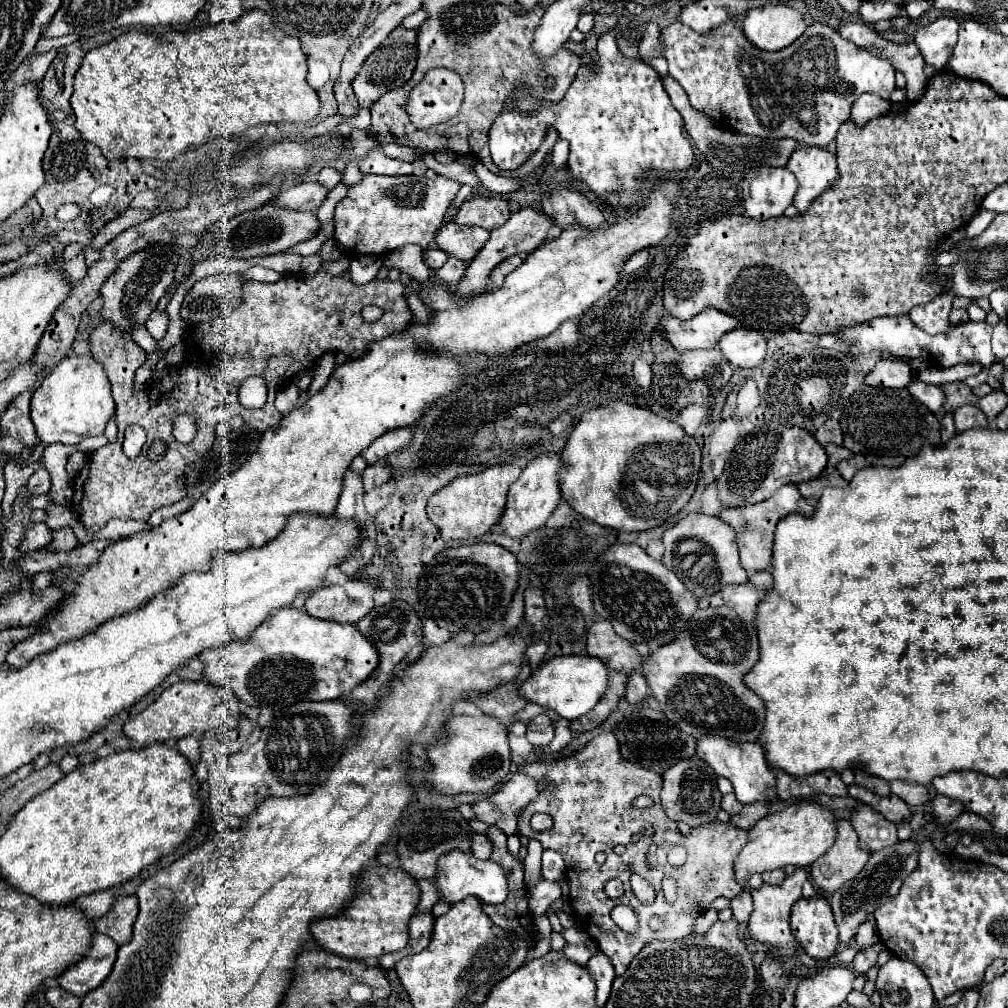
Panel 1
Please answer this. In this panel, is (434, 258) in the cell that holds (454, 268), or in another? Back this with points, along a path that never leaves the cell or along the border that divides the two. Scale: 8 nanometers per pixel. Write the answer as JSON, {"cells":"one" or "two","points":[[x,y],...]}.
{"cells":"two","points":[[434,274],[437,272],[437,269],[441,269],[441,267],[443,267],[443,265],[447,262],[448,256]]}

